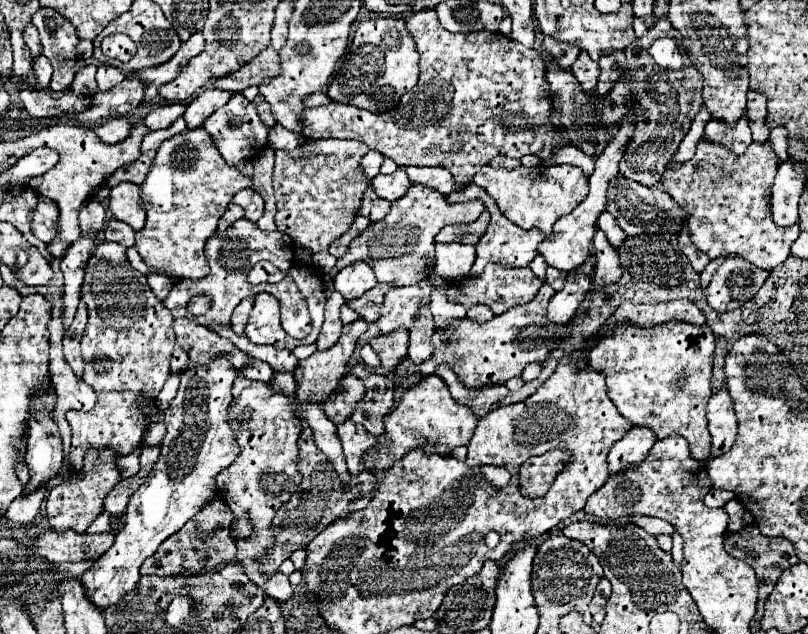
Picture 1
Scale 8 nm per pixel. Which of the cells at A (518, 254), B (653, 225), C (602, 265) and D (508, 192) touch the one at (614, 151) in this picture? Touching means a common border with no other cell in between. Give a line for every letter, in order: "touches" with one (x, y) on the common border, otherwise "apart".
A: touches (539, 245)
B: touches (606, 190)
C: touches (592, 238)
D: touches (572, 210)

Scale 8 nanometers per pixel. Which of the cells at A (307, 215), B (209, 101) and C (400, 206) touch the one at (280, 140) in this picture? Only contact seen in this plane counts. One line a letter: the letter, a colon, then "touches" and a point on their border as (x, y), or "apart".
A: touches (291, 150)
B: apart
C: apart

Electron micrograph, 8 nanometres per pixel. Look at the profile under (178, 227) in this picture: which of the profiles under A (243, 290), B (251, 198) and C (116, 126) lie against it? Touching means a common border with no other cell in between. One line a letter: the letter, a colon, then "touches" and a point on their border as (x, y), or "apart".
A: touches (207, 262)
B: touches (239, 190)
C: apart

